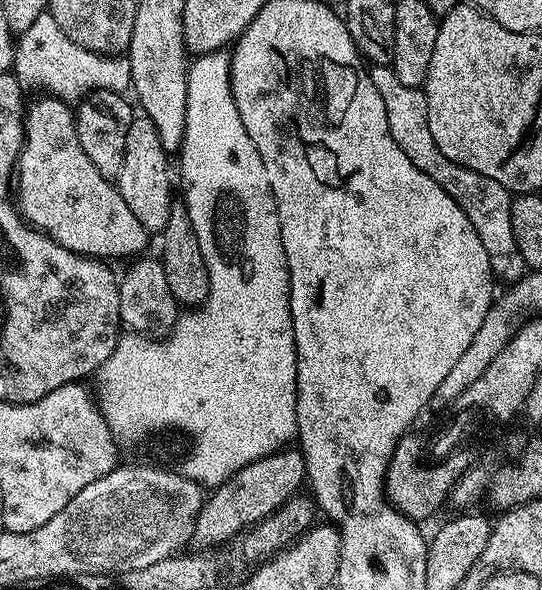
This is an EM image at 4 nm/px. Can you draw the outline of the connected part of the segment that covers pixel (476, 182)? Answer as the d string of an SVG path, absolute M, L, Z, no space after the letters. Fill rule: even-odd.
M372 66L370 73L374 88L378 88L378 96L382 96L386 104L390 136L394 136L398 148L410 156L410 164L426 172L426 176L430 176L430 180L442 187L460 205L462 212L470 216L470 224L474 224L474 232L478 232L478 240L482 240L482 248L486 248L486 256L490 256L493 279L500 281L501 278L504 284L511 284L523 278L526 267L522 252L518 252L518 240L512 227L513 195L498 184L498 180L490 180L490 176L454 164L454 160L446 160L446 156L438 152L438 144L434 144L434 136L430 136L428 105L423 89L402 84L398 76L394 76L391 66Z

